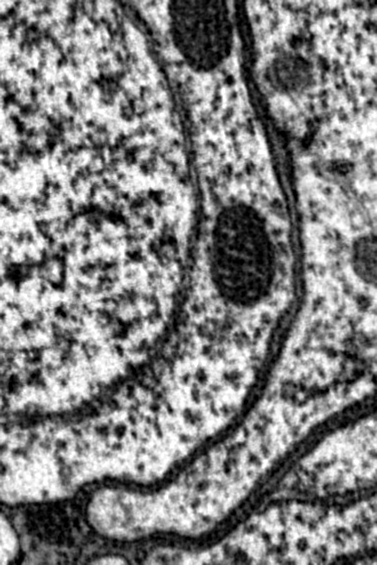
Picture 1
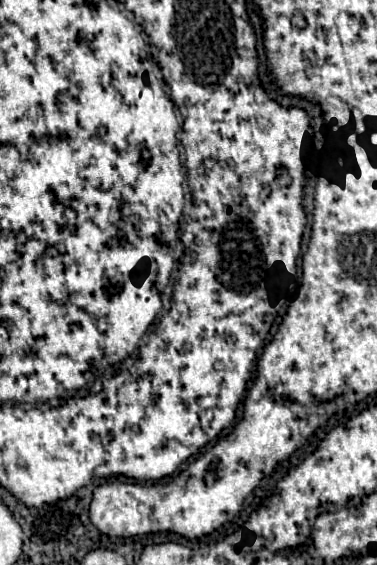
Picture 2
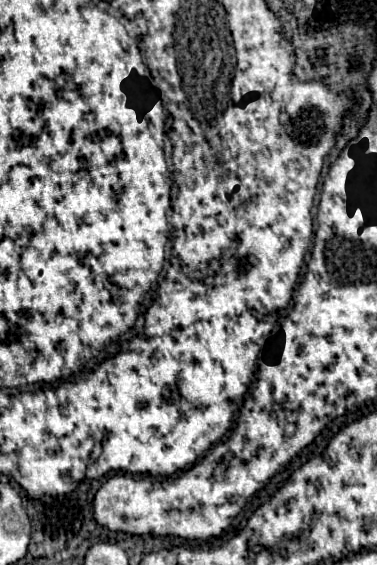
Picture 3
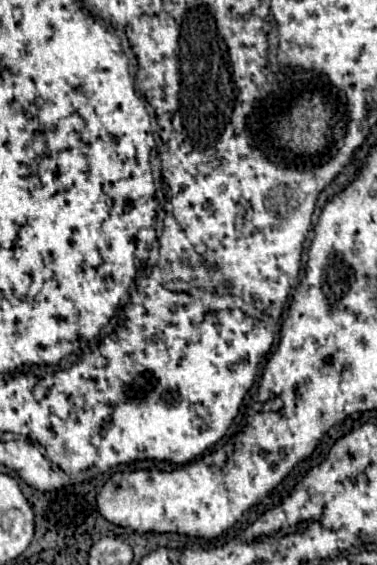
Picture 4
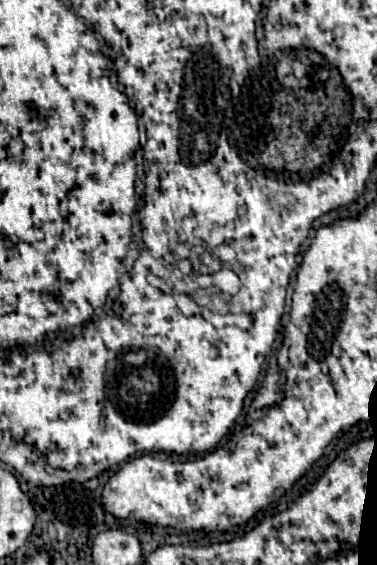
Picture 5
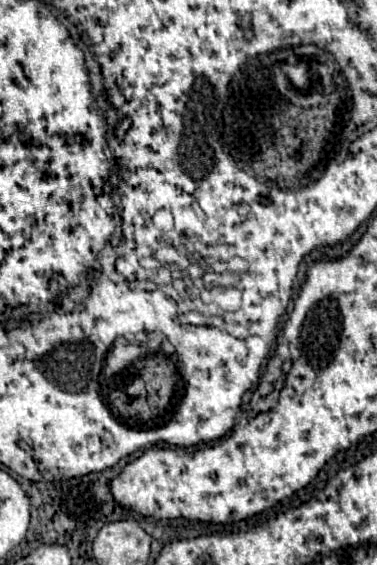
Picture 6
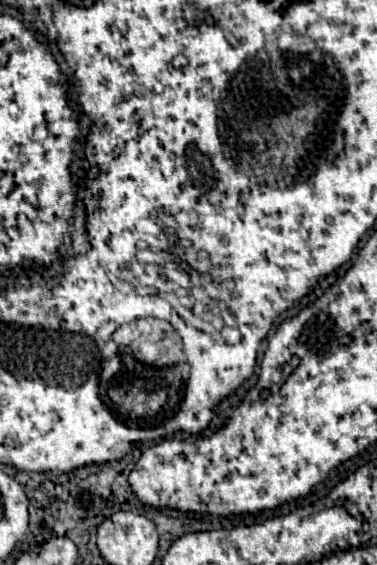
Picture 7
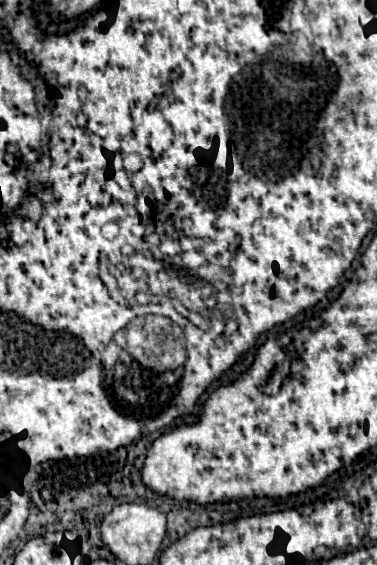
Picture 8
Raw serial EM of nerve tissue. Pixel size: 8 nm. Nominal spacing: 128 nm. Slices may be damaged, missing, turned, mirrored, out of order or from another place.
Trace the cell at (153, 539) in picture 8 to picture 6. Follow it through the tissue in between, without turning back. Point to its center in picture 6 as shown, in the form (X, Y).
(123, 547)

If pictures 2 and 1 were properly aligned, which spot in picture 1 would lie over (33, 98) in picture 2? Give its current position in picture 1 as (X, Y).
(35, 99)

